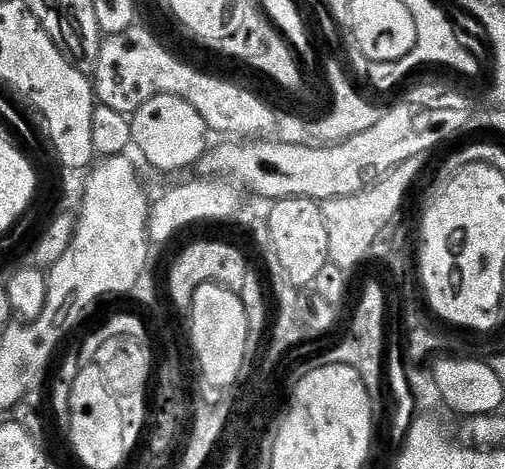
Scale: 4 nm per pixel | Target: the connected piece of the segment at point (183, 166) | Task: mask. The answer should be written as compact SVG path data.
M153 96L137 112L130 115L131 127L133 128L133 146L139 154L151 166L159 170L187 170L204 161L208 153L207 137L209 131L205 120L201 120L201 112L193 108L181 96Z

